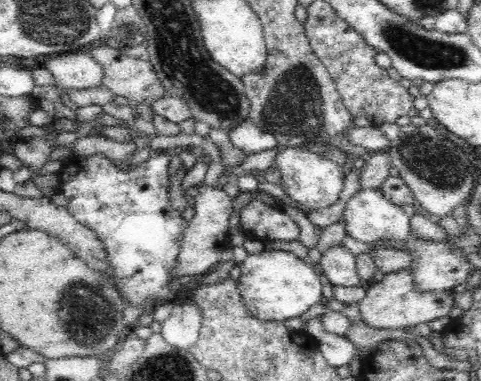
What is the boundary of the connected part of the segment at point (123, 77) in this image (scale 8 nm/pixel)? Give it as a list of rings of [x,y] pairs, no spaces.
[[[101,43],[100,46],[92,48],[90,54],[104,68],[102,85],[106,86],[114,95],[122,95],[122,97],[127,97],[130,101],[136,101],[141,108],[150,106],[151,103],[166,95],[161,79],[154,71],[153,65],[148,58],[130,57],[106,43]]]

